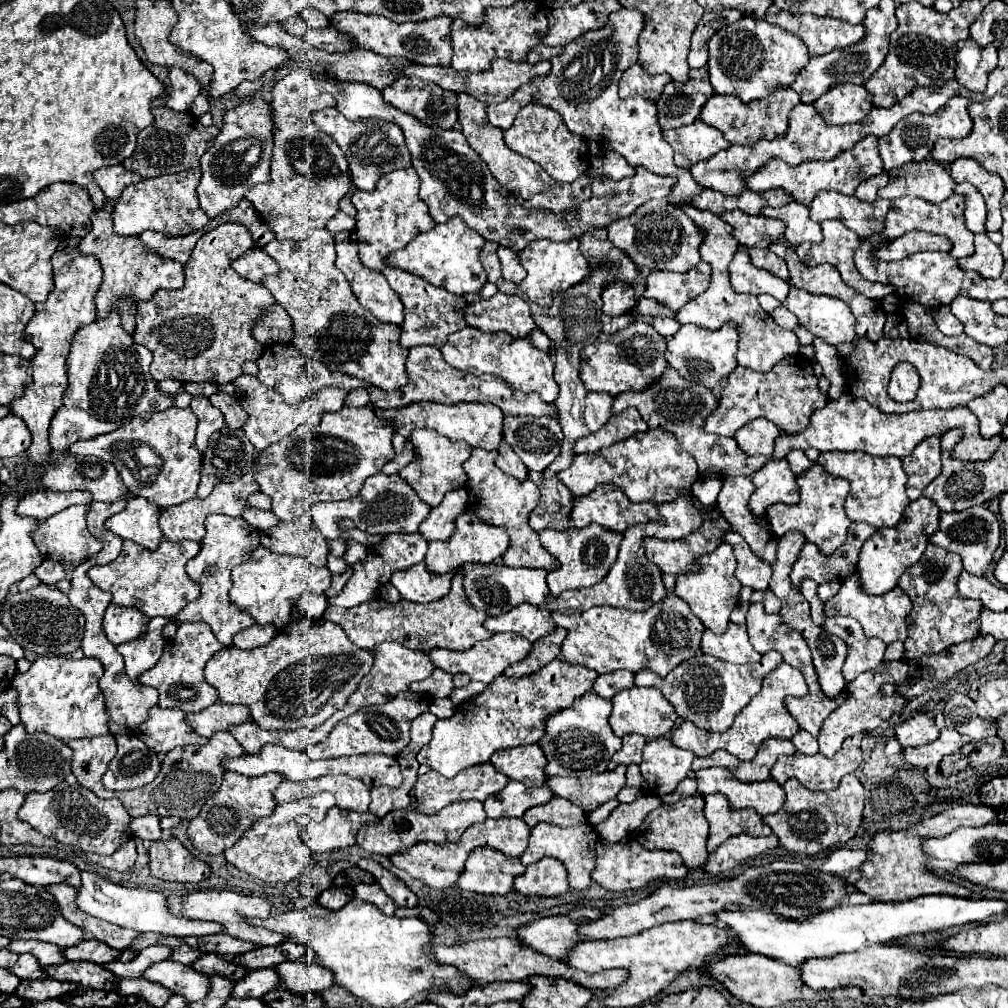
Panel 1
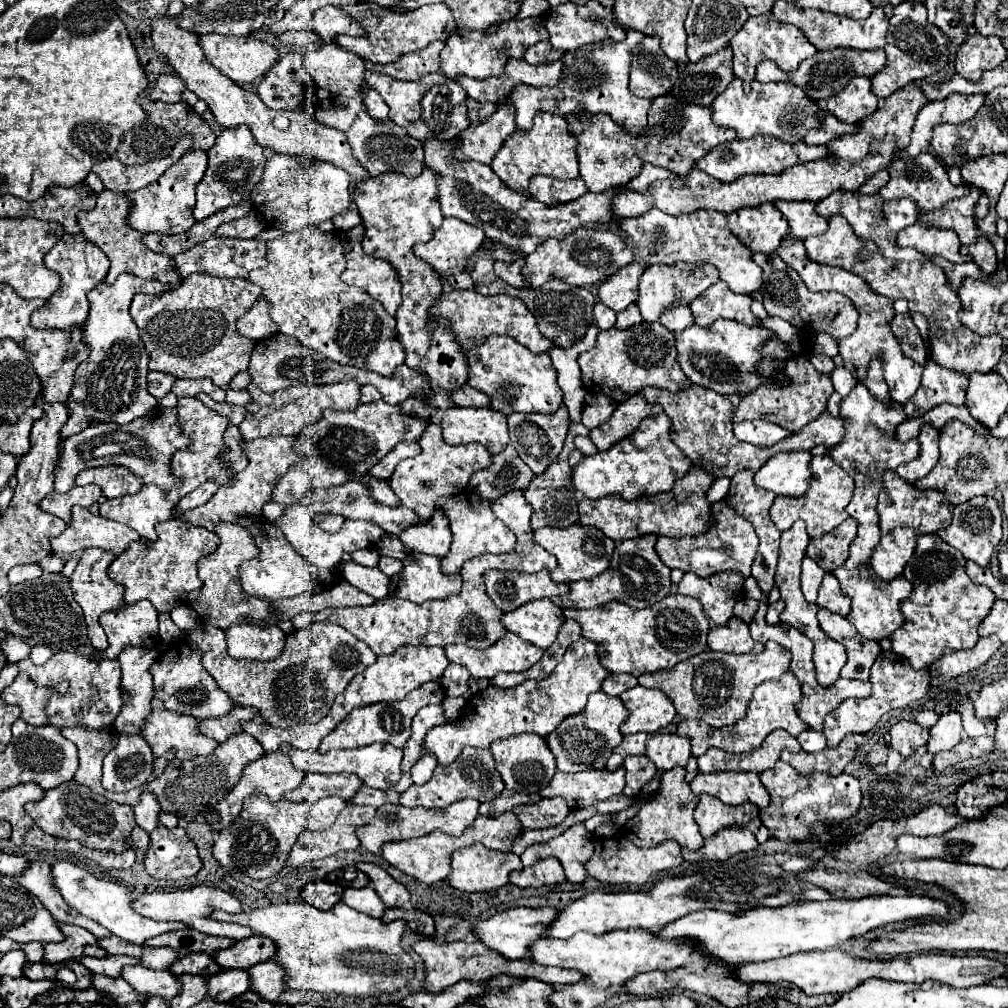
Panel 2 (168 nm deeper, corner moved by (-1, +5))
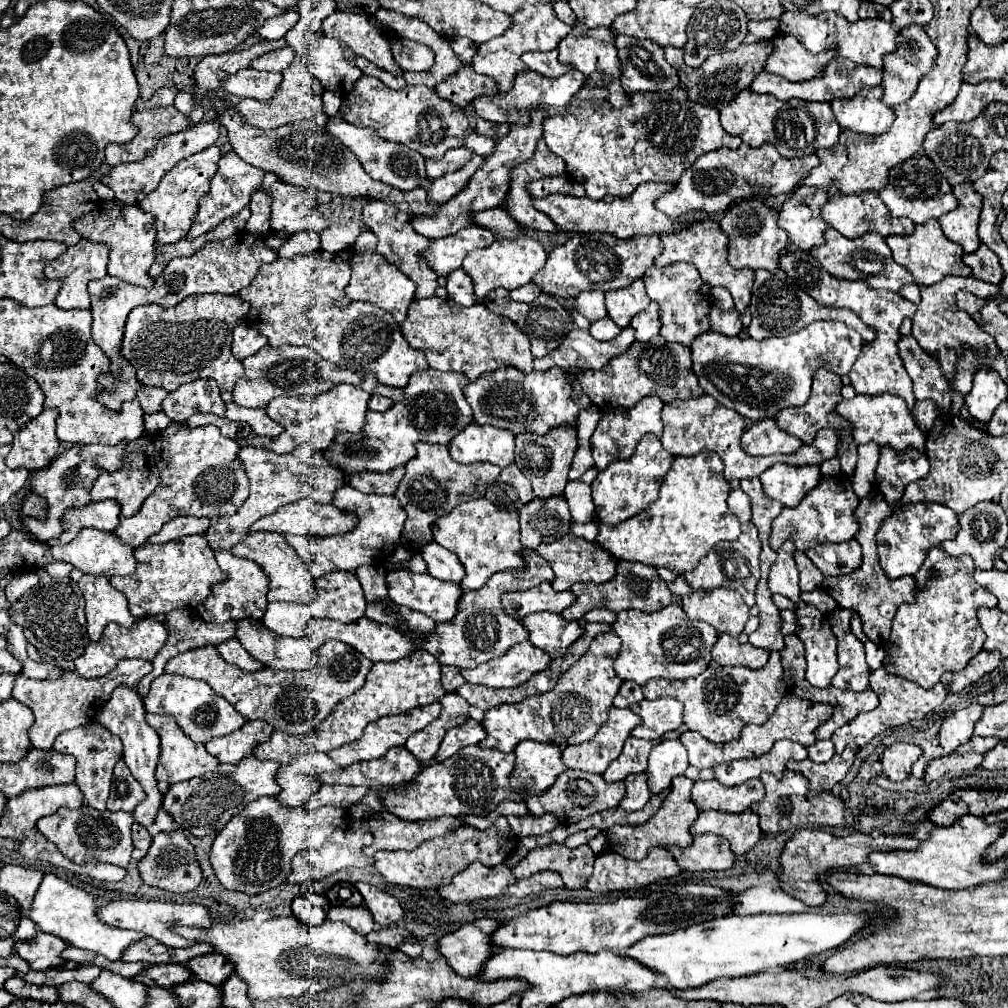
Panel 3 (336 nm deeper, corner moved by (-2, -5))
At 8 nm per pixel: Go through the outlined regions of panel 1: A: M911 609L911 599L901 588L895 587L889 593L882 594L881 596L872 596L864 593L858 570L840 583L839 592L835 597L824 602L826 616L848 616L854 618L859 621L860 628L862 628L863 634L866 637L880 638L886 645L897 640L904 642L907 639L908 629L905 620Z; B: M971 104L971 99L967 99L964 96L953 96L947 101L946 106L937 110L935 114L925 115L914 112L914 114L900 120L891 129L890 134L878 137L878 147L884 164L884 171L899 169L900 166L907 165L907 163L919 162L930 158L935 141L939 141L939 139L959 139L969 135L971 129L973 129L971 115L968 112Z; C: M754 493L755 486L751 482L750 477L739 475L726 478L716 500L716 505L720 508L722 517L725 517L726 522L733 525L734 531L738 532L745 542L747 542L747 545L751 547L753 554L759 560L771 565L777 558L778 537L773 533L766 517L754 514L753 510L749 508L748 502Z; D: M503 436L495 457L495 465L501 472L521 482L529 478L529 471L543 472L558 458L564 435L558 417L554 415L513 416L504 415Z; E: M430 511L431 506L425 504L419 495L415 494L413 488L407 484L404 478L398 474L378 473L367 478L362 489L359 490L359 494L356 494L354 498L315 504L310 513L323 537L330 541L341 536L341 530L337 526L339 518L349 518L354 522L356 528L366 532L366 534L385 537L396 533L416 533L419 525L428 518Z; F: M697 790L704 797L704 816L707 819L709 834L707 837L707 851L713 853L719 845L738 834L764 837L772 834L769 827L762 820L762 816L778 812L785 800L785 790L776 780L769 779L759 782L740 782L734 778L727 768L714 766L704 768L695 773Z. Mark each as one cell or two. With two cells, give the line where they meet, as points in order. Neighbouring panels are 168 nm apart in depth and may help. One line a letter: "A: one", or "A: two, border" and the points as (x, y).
A: one
B: one
C: one
D: two, border (503, 439), (516, 455), (530, 470)
E: one
F: two, border (703, 796), (710, 793), (720, 793), (732, 809), (752, 808), (761, 816)

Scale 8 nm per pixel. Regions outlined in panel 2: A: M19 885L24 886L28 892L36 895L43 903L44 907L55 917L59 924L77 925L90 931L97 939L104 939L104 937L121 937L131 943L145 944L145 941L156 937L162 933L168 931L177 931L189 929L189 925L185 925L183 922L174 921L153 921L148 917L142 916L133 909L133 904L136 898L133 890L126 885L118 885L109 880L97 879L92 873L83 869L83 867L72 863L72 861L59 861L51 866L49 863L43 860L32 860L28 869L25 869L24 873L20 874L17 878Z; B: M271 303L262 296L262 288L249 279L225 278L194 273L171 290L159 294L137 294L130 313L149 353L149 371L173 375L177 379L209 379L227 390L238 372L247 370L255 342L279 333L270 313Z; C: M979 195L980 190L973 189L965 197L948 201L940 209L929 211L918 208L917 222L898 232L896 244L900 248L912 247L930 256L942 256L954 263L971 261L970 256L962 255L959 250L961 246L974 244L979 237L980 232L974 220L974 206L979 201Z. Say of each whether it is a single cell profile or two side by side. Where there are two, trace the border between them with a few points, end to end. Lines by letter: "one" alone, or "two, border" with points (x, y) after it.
A: two, border (51, 866), (52, 882), (63, 900), (78, 912), (98, 922), (111, 934)
B: two, border (261, 295), (236, 322), (237, 330), (254, 342)
C: two, border (916, 222), (924, 226), (950, 228), (957, 235), (961, 245)

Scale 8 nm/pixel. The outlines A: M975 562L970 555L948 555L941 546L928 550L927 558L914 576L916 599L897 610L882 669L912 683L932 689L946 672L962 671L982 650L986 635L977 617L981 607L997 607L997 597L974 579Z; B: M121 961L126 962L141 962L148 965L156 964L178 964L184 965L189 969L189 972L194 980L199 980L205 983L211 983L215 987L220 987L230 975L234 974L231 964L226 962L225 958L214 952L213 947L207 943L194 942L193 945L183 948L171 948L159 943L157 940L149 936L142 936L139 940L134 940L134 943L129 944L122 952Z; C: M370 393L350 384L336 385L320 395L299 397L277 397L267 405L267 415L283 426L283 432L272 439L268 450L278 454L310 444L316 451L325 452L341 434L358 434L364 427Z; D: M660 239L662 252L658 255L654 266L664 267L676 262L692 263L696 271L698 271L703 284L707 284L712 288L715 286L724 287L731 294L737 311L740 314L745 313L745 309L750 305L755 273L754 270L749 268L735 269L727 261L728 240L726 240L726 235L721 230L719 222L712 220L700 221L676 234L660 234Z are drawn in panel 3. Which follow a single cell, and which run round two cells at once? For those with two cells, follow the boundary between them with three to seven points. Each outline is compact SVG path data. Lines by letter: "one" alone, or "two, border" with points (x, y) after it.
A: one
B: two, border (213, 952), (189, 958), (183, 964)
C: one
D: one

